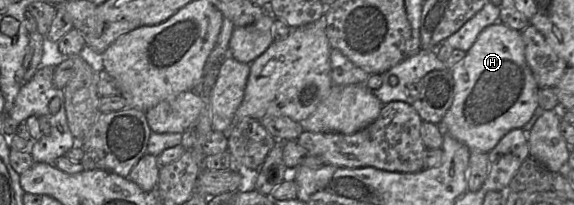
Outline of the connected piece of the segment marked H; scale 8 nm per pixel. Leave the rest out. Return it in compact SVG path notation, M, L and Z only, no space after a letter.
M496 22L481 31L464 58L451 70L454 99L438 124L470 151L489 153L510 131L522 129L540 109L539 87L526 61L521 31Z

